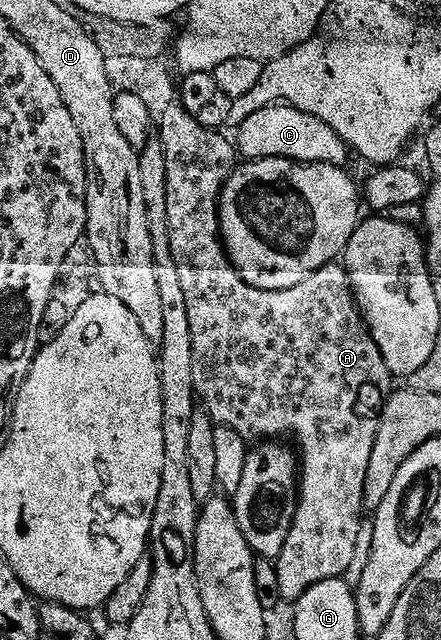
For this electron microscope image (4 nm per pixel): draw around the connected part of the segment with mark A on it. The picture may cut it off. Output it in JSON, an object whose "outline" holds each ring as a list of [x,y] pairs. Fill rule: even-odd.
{"outline":[[[174,103],[157,122],[157,138],[165,147],[167,158],[167,230],[171,234],[171,254],[175,258],[175,266],[179,266],[179,282],[183,286],[183,298],[187,298],[187,318],[191,322],[191,362],[195,370],[195,390],[198,401],[215,425],[229,428],[236,436],[242,436],[247,442],[294,436],[298,446],[301,447],[300,455],[303,459],[299,464],[297,517],[294,518],[291,534],[287,534],[287,542],[275,561],[277,588],[281,591],[283,599],[295,602],[304,592],[311,590],[311,586],[324,580],[344,577],[345,571],[352,566],[353,559],[357,556],[357,543],[361,540],[361,515],[366,515],[367,512],[365,507],[367,466],[371,462],[371,450],[375,450],[375,438],[381,425],[381,410],[387,397],[394,391],[395,377],[390,372],[387,362],[383,362],[383,354],[379,354],[379,346],[375,346],[369,329],[365,326],[365,319],[361,317],[361,309],[357,307],[353,287],[349,281],[349,271],[344,263],[323,265],[303,282],[299,282],[299,286],[291,286],[291,290],[259,290],[243,282],[243,278],[233,267],[221,239],[221,191],[225,189],[225,183],[239,163],[239,153],[230,137],[228,139],[213,130],[208,130],[199,121],[201,120],[196,115],[186,111],[180,104]]]}

